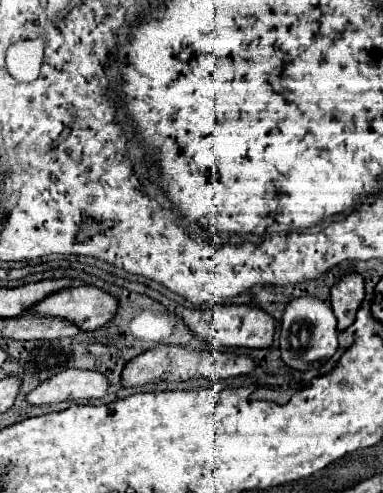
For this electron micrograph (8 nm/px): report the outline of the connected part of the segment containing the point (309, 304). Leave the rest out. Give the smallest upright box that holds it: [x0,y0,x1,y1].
[281,297,337,371]

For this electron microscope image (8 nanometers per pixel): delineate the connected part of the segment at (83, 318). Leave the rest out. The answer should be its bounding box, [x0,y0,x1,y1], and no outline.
[31,285,119,331]

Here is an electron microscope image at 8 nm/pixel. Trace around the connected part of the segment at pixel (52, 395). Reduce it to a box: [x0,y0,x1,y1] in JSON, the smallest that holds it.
[27,369,109,405]

